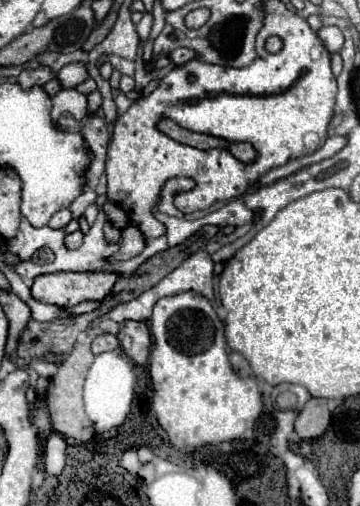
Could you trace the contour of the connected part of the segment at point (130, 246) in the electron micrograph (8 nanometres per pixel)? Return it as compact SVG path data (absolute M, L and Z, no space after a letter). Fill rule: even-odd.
M128 225L128 227L124 229L124 241L122 241L122 245L120 245L120 251L112 255L112 261L132 259L132 257L136 257L142 249L144 249L144 237L140 235L138 227Z

